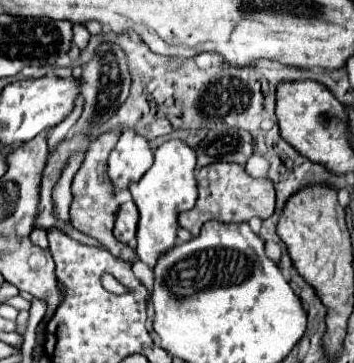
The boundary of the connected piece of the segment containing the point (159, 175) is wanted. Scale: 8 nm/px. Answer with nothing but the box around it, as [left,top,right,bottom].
[131,139,197,269]

